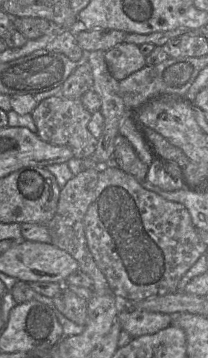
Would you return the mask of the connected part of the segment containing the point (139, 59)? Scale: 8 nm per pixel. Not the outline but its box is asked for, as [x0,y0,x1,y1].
[104,43,146,81]

